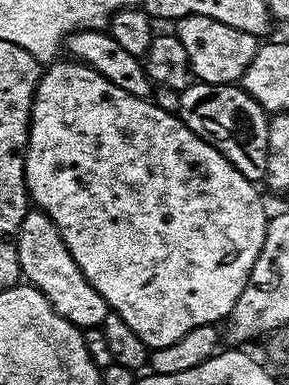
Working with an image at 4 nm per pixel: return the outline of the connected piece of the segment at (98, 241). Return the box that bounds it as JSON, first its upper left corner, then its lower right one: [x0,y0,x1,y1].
[26,58,268,350]

